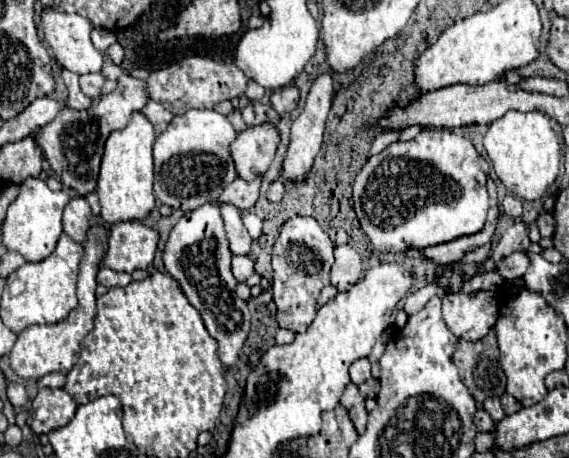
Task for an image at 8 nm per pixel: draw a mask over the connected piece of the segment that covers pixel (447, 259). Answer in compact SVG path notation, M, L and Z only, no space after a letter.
M491 177L487 179L487 189L489 189L489 199L491 199L491 209L489 209L489 219L487 219L485 227L475 235L465 235L465 237L459 237L459 239L453 239L453 241L423 249L425 259L429 259L433 263L439 263L439 265L455 265L455 263L459 263L463 259L465 253L469 253L469 251L485 245L487 241L491 241L491 237L495 233L497 217L499 217L497 191L495 191L495 181Z

